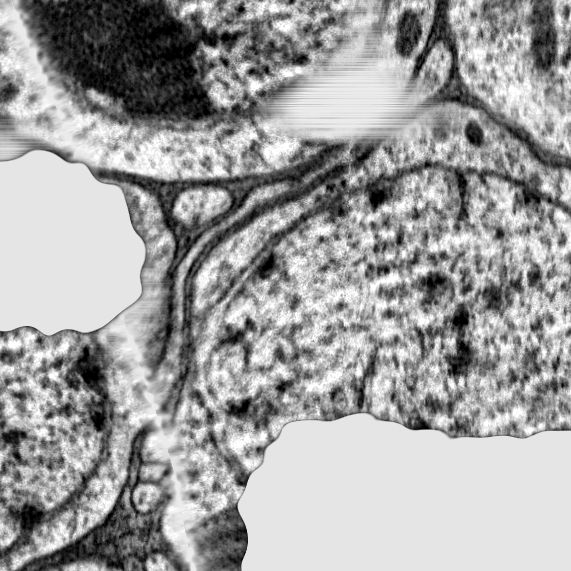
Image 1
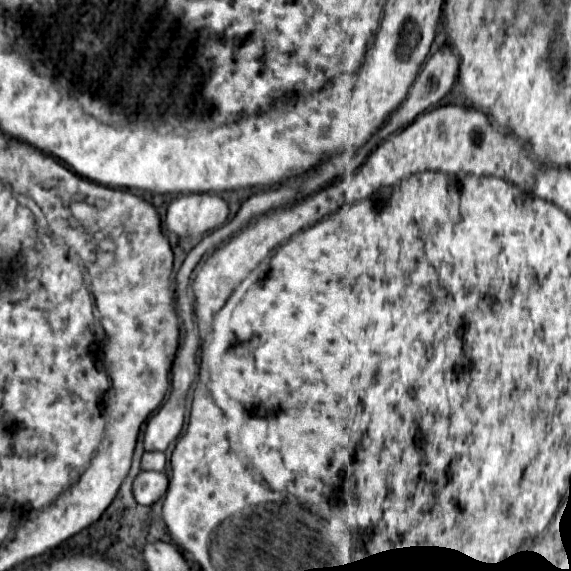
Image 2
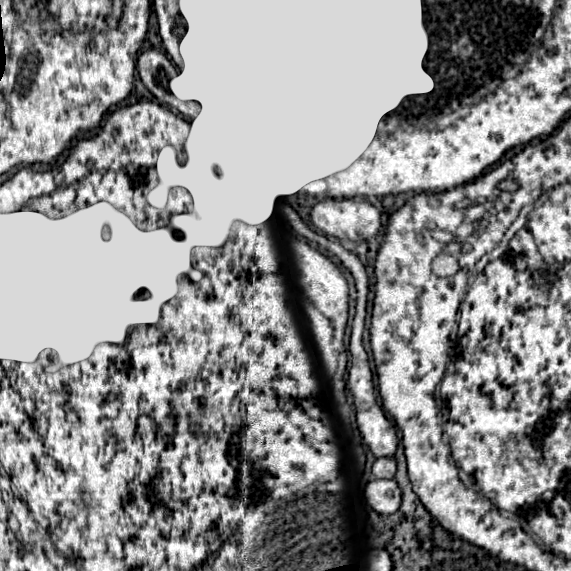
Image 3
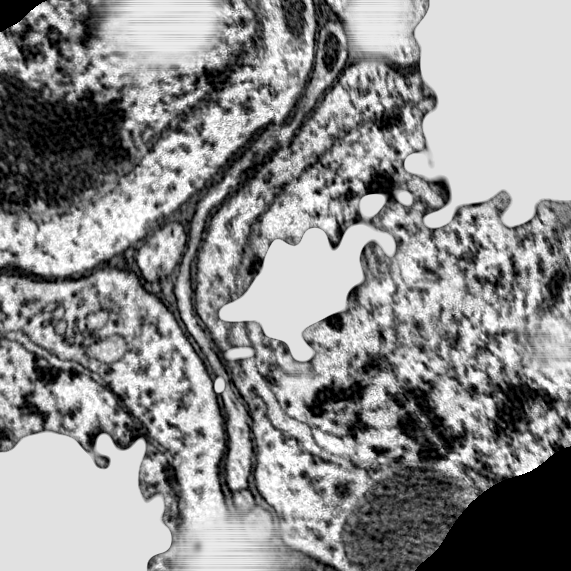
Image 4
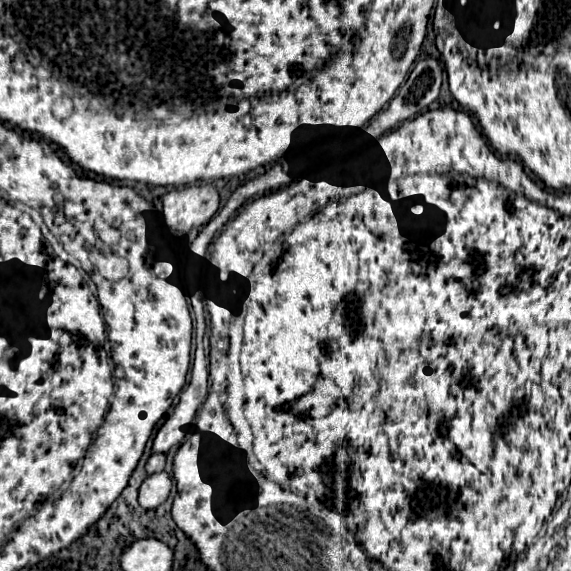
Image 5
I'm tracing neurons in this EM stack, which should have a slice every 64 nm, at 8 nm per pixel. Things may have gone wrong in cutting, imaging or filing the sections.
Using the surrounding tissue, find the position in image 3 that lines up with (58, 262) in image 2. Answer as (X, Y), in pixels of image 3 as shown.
(498, 265)

